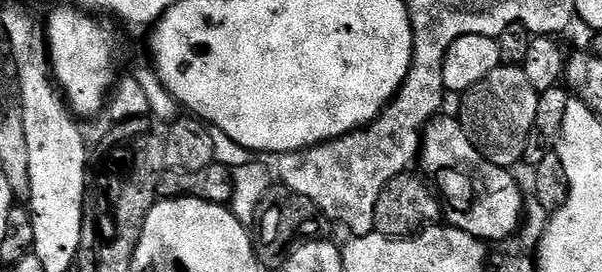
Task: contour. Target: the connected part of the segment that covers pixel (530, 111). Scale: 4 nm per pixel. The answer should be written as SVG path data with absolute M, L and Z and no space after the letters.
M500 64L477 87L463 94L463 106L458 121L473 147L489 163L511 169L523 161L526 141L537 119L540 93L529 83L529 75L518 65Z

